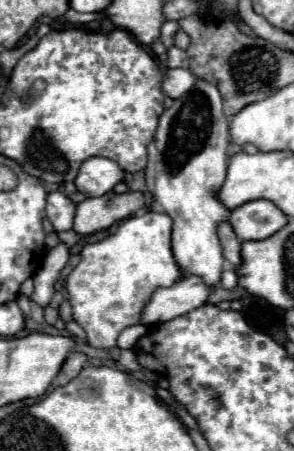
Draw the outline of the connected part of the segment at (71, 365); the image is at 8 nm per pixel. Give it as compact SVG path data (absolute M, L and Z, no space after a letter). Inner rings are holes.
M72 352L72 354L68 356L68 360L64 362L60 374L56 376L56 384L58 384L58 386L64 386L64 384L68 384L72 378L76 378L76 376L80 374L80 370L84 368L86 360L88 360L86 354L82 354L82 352Z

